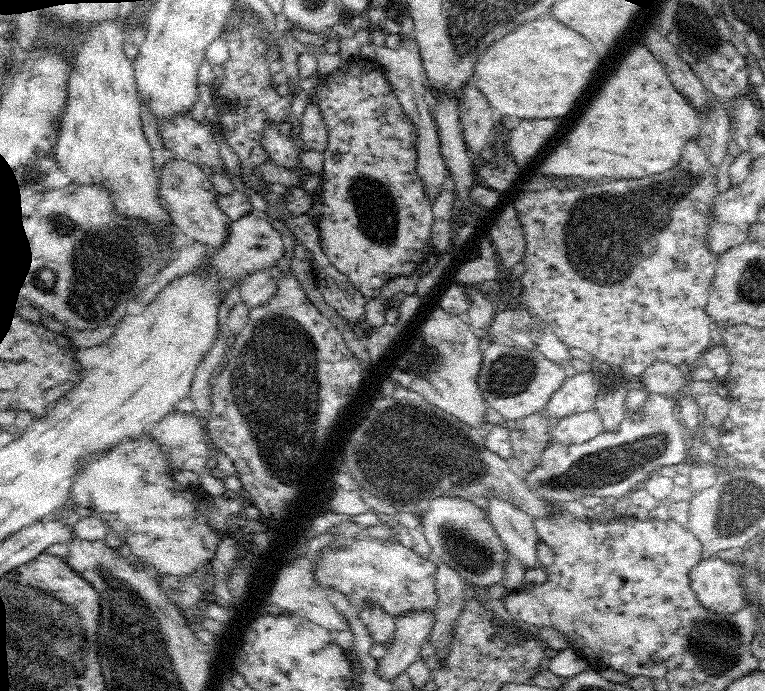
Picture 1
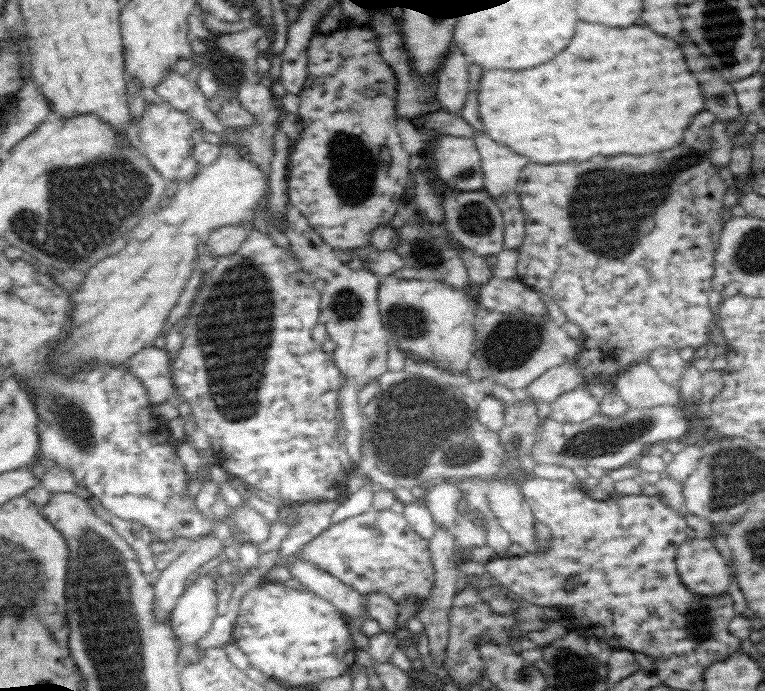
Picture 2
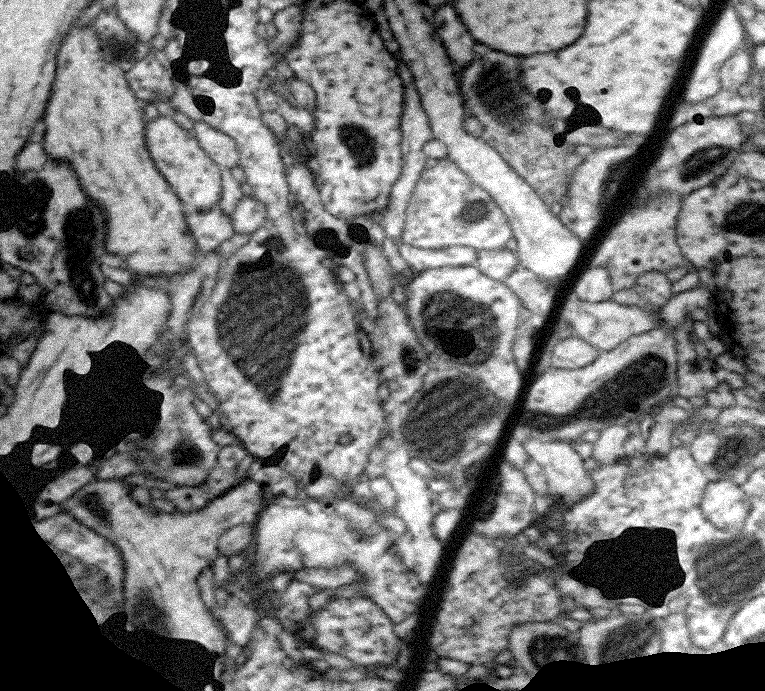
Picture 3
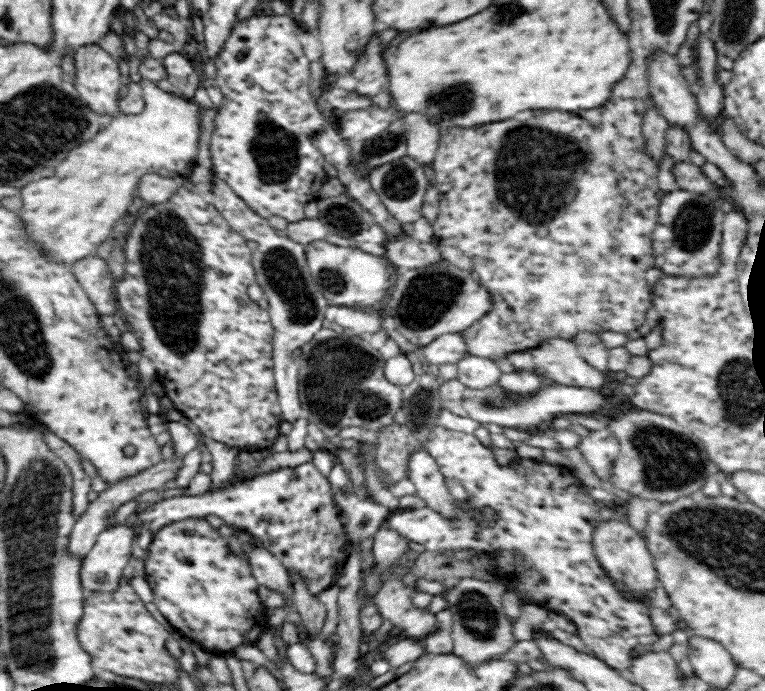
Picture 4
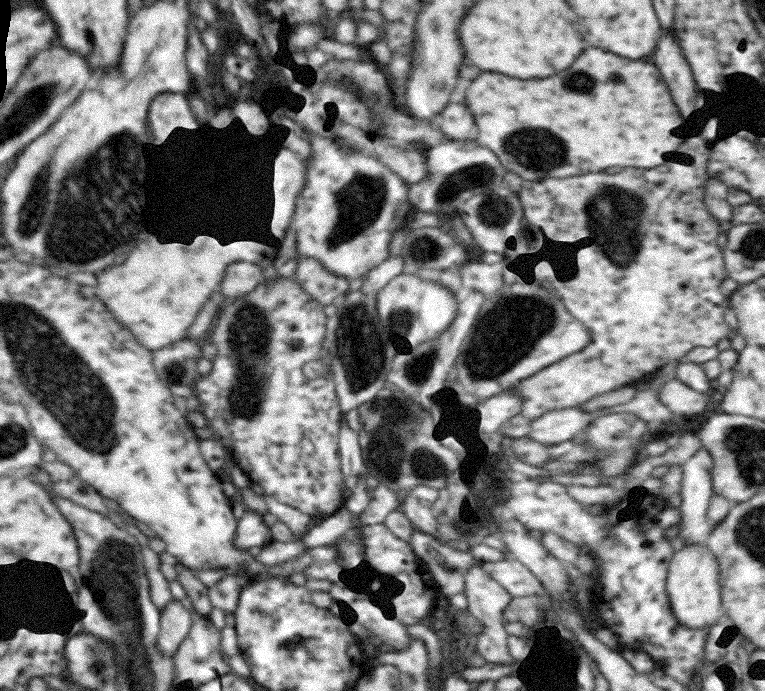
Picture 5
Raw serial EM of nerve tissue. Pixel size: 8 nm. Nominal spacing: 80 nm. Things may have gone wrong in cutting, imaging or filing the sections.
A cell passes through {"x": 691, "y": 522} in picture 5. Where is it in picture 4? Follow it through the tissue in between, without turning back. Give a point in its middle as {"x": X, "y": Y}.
{"x": 601, "y": 445}

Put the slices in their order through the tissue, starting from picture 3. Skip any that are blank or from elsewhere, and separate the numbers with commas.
3, 1, 2, 4, 5

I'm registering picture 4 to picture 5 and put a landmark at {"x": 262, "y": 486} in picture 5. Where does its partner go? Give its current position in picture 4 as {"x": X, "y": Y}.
{"x": 194, "y": 419}

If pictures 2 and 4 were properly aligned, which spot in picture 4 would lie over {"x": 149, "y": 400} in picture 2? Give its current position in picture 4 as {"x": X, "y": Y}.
{"x": 91, "y": 315}

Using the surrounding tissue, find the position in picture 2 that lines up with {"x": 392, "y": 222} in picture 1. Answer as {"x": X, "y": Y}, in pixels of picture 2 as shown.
{"x": 364, "y": 169}

